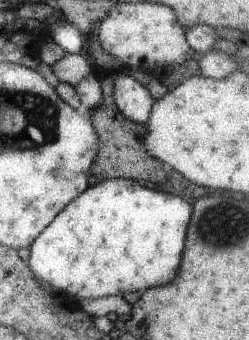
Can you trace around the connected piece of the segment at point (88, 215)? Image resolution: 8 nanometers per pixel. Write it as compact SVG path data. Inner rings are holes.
M107 179L74 198L37 237L30 246L29 266L37 279L77 296L79 301L146 291L173 280L184 252L189 216L191 206L177 196L146 188L135 179Z

